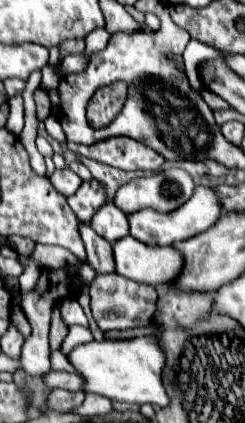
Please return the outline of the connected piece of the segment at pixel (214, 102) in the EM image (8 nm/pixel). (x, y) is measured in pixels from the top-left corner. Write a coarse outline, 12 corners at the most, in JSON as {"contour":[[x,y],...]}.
{"contour":[[201,90],[201,98],[207,102],[209,108],[223,108],[227,104],[213,92]]}

